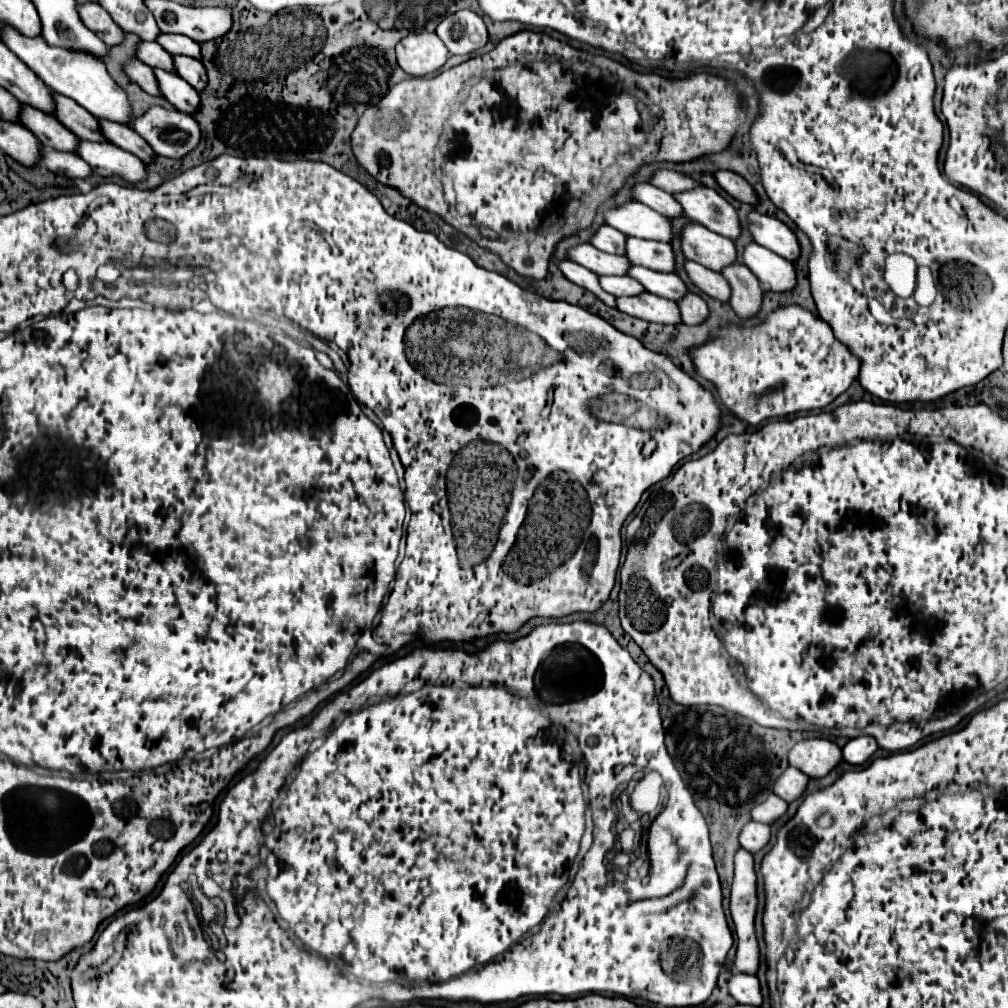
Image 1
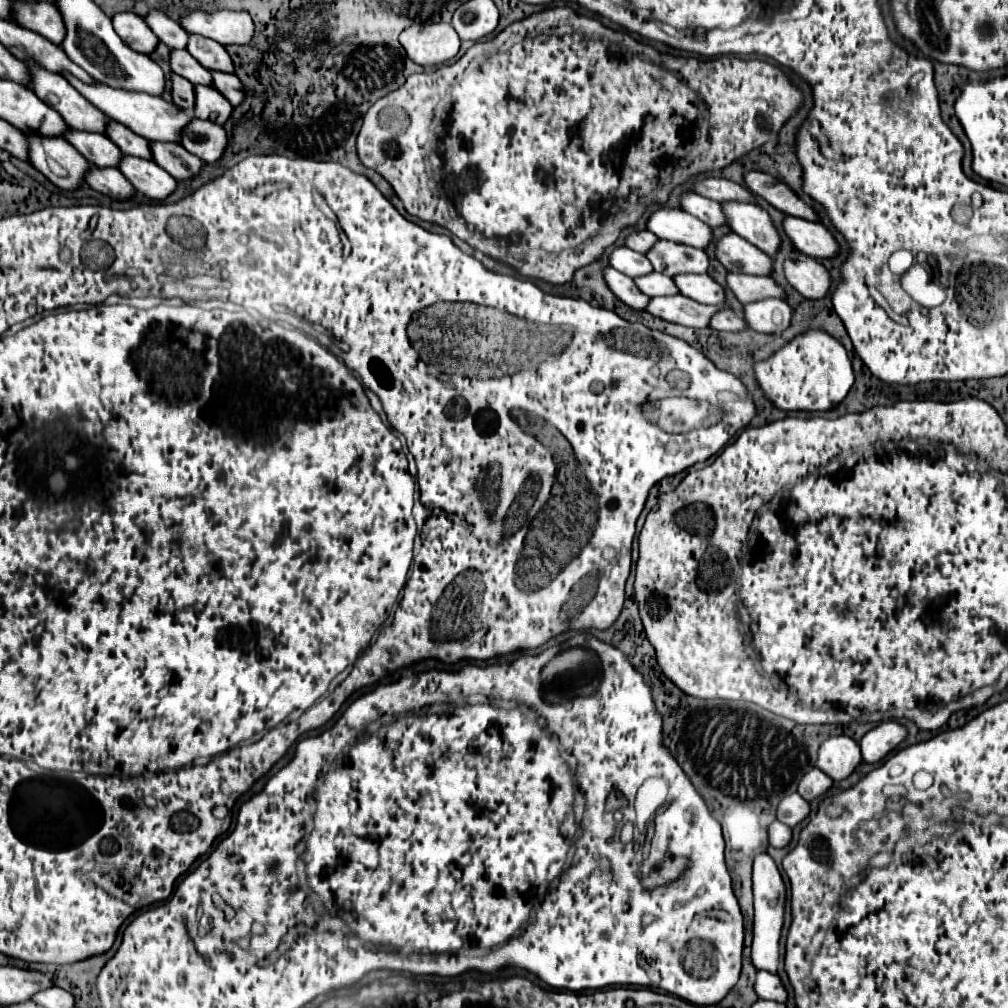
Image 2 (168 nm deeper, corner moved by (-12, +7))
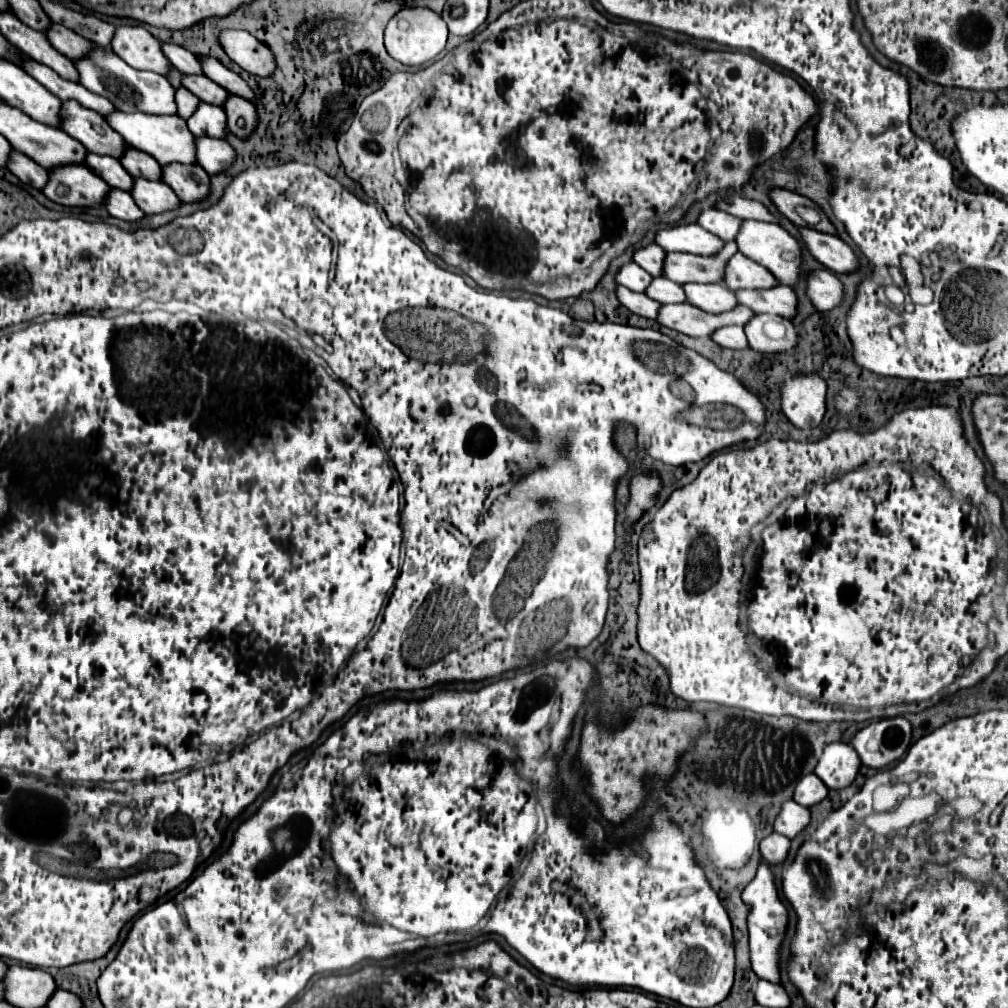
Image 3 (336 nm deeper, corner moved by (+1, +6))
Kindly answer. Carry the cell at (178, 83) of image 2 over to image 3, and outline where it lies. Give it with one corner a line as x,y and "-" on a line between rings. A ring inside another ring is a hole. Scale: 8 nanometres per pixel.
182,86
176,90
176,104
178,104
178,116
186,120
188,116
192,116
196,112
196,106
200,104
200,100

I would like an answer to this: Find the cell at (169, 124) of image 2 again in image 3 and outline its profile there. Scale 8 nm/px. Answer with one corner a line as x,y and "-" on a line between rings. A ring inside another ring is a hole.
116,110
106,120
128,142
128,146
136,146
136,150
152,154
152,158
156,158
160,166
168,166
168,162
196,164
196,138
188,130
186,120
182,120
180,116
150,116
142,112
124,114

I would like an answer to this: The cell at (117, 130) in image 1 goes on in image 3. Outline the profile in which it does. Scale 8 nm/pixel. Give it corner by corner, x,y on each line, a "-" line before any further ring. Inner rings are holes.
168,164
162,168
162,180
178,194
186,204
202,202
210,194
210,176
196,164

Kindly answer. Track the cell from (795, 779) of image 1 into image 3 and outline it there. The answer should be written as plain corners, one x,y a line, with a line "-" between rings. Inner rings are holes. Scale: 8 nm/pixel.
816,774
804,776
804,778
798,782
796,790
794,790
794,800
796,800
798,804
806,806
806,808
822,802
826,796
828,796
828,788
826,788
826,784
824,784

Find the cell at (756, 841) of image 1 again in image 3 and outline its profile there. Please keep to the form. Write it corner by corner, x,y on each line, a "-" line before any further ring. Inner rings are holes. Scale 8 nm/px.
770,834
760,842
760,854
764,858
764,862
776,866
782,864
788,858
790,852
790,840
782,834

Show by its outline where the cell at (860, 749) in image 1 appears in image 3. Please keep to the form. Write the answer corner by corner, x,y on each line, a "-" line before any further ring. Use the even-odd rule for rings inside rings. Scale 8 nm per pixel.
886,718
862,728
852,746
860,754
860,760
868,768
884,768
894,760
900,760
910,748
912,726
906,718

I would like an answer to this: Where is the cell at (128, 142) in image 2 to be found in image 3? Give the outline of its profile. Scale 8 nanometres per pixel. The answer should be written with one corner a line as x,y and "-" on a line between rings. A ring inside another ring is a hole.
128,148
126,154
122,156
120,164
128,170
128,174
132,178
148,178
148,180
162,180
162,174
160,174
160,164
150,156
150,154
144,154
140,150
134,150
134,148

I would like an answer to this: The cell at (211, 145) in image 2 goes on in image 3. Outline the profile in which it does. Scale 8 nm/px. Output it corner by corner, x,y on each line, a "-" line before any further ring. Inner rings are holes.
202,136
196,140
196,152
198,152
198,164
210,174
220,174
228,170
236,162
236,150
226,140
216,140

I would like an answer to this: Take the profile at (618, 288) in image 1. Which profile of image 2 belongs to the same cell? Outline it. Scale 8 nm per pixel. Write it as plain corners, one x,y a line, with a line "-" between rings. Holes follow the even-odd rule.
651,271
647,277
635,277
633,281
641,289
641,293
645,293
649,297
679,293
679,289
673,285
673,281
661,273
657,273
657,271

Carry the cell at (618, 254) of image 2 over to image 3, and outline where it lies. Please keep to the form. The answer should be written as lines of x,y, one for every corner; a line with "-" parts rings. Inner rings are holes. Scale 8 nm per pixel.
630,262
620,268
620,272
616,274
616,282
620,286
630,288
632,292
644,292
650,286
652,276
646,270
642,270
640,266
636,266
636,262

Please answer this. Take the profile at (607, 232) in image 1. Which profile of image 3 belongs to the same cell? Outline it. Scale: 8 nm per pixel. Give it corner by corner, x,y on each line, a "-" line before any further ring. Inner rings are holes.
650,244
650,246
634,252
634,262
638,266
642,266
654,278
662,276
662,272
664,272
664,258
666,258
666,252
658,244

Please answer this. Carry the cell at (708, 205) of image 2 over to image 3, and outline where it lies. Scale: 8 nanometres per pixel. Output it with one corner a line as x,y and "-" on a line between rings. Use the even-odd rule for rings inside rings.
710,208
710,210
702,212
700,218
698,218
698,224
702,228
706,228
708,232
716,234
718,238
722,238
726,242
736,238
736,234
740,230
740,222
742,222
740,218
730,216
726,212
722,212
722,210
716,210
716,208

